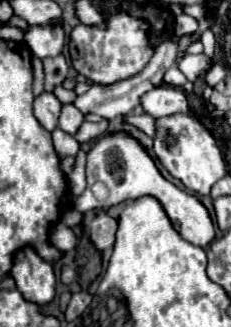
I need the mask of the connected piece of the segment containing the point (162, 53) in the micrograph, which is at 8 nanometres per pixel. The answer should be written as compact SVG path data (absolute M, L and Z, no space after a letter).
M177 35L169 37L167 41L163 41L163 43L157 45L153 59L149 61L149 65L147 65L139 75L135 75L135 77L131 77L131 79L125 79L125 81L119 81L119 83L113 83L113 85L93 85L85 95L79 95L79 97L73 101L73 105L75 105L81 113L97 113L97 115L106 119L113 119L113 117L119 117L119 115L127 115L129 111L133 111L133 109L139 105L141 97L143 97L149 89L159 87L159 85L163 83L165 71L175 63L175 57L177 57L177 43L179 43L179 37L177 37Z

